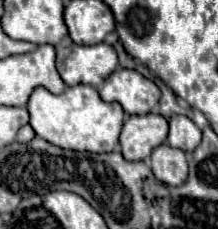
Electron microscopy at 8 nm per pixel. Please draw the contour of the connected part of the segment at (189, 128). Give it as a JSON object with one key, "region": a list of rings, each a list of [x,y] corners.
{"region":[[[174,115],[170,117],[170,133],[168,133],[168,145],[178,147],[182,151],[194,151],[202,141],[202,131],[194,125],[190,117]]]}

